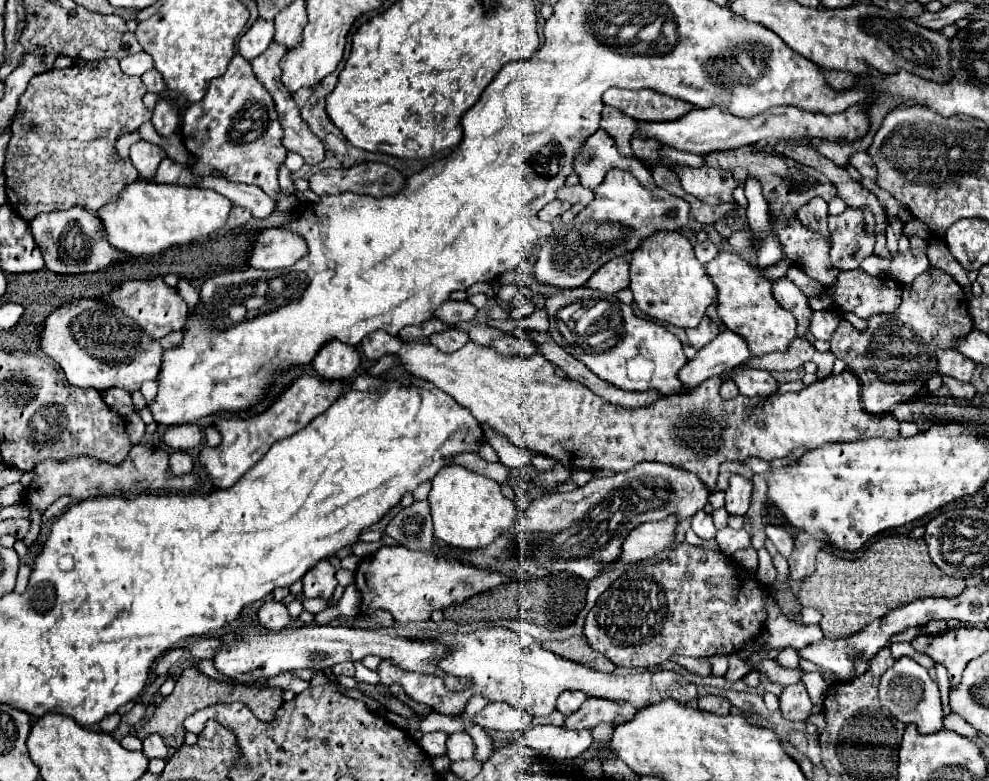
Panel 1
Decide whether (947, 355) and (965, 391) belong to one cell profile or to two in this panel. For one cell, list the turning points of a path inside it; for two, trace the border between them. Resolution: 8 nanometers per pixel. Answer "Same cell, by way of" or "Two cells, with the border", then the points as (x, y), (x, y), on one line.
Two cells, with the border (941, 376), (951, 376), (952, 378), (959, 380), (960, 382), (970, 383)

